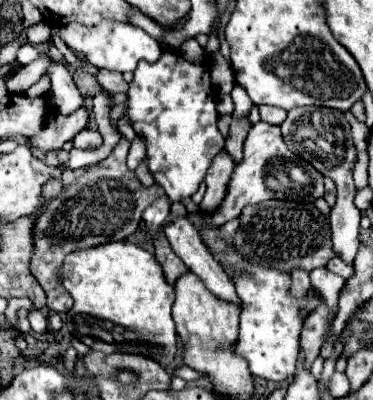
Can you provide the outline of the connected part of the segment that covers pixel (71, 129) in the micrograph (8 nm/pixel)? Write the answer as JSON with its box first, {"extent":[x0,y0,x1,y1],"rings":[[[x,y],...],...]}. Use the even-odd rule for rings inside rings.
{"extent":[30,105,88,153],"rings":[[[82,105],[72,115],[60,115],[58,111],[50,109],[46,113],[46,125],[40,133],[30,137],[30,145],[40,153],[58,151],[66,141],[70,141],[78,131],[86,129],[88,125],[88,109]]]}

